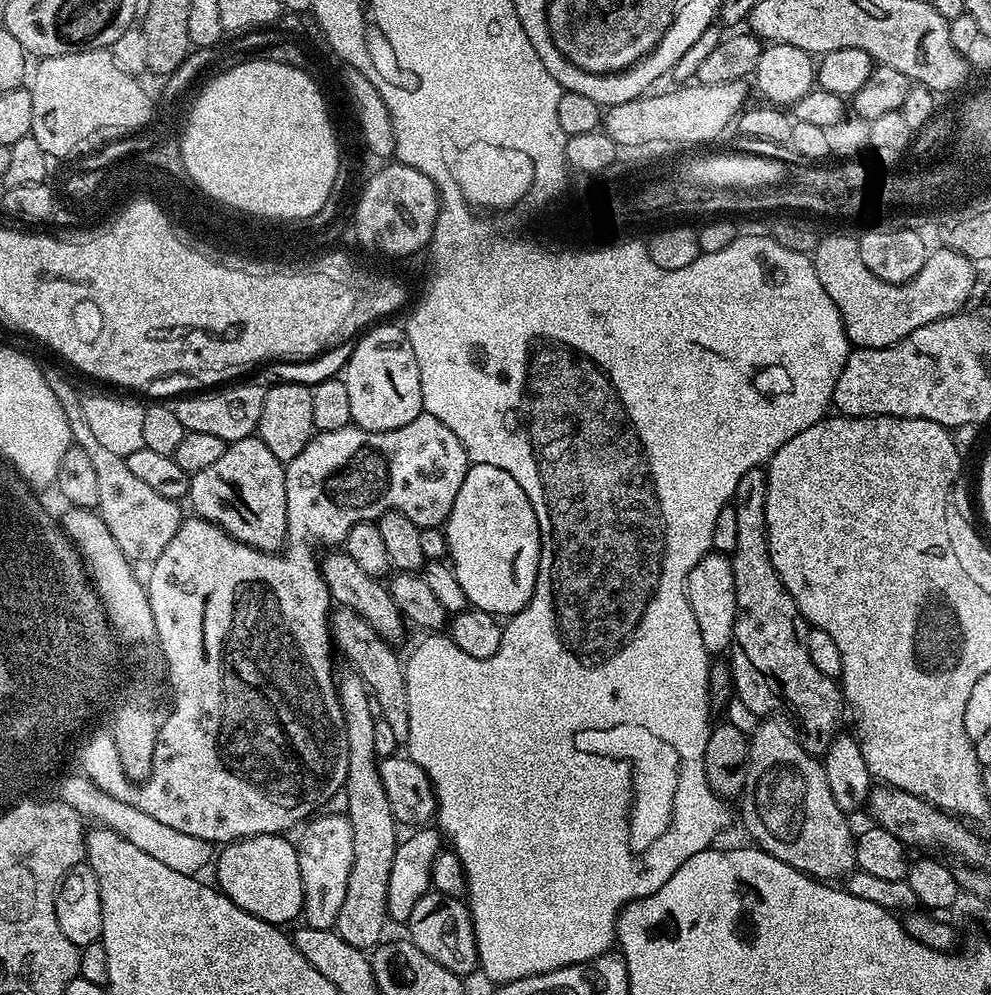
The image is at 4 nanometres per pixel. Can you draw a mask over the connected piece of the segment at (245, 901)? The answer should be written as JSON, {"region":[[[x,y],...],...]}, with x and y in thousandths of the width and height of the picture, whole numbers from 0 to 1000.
{"region":[[[280,838],[235,844],[221,853],[216,864],[217,891],[244,915],[280,931],[291,931],[294,925],[302,926],[307,916],[305,874],[301,874],[298,847],[291,842],[290,839]]]}

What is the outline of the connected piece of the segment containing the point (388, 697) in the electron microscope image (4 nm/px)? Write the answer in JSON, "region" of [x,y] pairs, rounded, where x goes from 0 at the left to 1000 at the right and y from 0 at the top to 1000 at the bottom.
{"region":[[[346,609],[340,610],[333,620],[335,637],[338,648],[347,654],[347,659],[355,663],[354,670],[367,683],[372,696],[377,697],[377,708],[381,713],[382,723],[392,727],[394,734],[398,734],[401,746],[412,743],[414,734],[414,706],[410,697],[410,681],[406,670],[406,663],[400,660],[400,655],[395,646],[383,642],[383,638],[357,613]]]}

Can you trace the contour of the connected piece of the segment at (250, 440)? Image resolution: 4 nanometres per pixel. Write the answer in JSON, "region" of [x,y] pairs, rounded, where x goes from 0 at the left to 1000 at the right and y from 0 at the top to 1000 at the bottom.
{"region":[[[255,436],[235,442],[229,447],[220,460],[208,472],[193,475],[190,483],[189,506],[194,506],[194,511],[199,520],[219,527],[230,539],[235,539],[242,547],[259,551],[262,555],[283,555],[291,541],[291,518],[289,517],[289,480],[287,479],[288,467],[276,456],[272,456],[268,444],[264,444],[261,437]]]}

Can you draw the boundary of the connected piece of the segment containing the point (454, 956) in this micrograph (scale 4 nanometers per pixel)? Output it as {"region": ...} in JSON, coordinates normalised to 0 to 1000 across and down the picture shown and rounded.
{"region":[[[434,894],[418,911],[410,930],[411,940],[417,949],[430,959],[430,963],[438,963],[442,971],[450,971],[459,981],[472,983],[481,976],[484,960],[480,950],[480,940],[476,930],[476,918],[465,902],[451,901],[445,896]]]}

